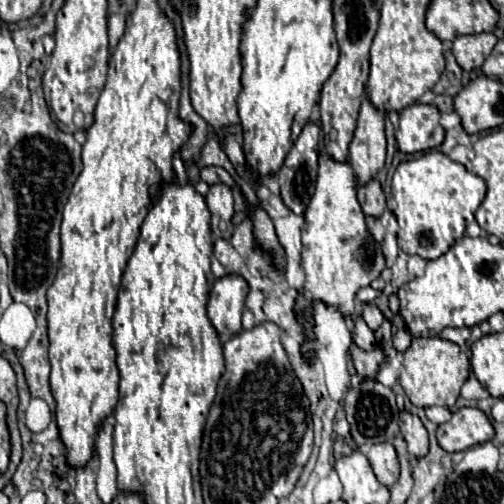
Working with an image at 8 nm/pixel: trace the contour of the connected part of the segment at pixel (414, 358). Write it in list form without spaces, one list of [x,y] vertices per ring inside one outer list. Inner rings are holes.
[[[414,338],[412,346],[404,352],[404,362],[400,368],[400,384],[418,408],[446,406],[452,408],[460,396],[460,388],[470,374],[470,359],[466,349],[442,338]]]

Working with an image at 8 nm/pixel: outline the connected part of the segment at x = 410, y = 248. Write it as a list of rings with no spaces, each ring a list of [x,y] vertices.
[[[432,149],[422,153],[416,160],[402,162],[396,168],[392,178],[392,194],[396,200],[394,214],[400,226],[398,246],[406,254],[418,254],[424,260],[436,260],[464,236],[466,218],[474,218],[486,196],[486,184],[462,164],[452,162],[446,154]]]

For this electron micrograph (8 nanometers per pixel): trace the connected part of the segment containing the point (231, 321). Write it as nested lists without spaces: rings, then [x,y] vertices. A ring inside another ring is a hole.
[[[226,274],[214,282],[208,302],[208,318],[218,334],[242,330],[242,310],[248,296],[248,282],[240,274]]]

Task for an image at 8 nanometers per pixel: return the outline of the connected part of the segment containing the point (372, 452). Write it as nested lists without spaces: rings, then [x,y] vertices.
[[[384,442],[384,444],[374,444],[368,450],[368,462],[376,474],[376,478],[386,484],[392,486],[398,480],[400,468],[398,468],[398,458],[396,458],[396,450],[392,444]]]

